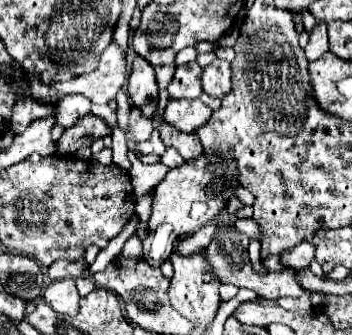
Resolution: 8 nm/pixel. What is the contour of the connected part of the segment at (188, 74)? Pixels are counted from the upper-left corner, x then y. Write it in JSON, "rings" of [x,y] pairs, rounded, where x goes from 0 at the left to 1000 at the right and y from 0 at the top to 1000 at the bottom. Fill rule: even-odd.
{"rings":[[[557,182],[511,194],[500,206],[489,248],[477,254],[483,290],[500,290],[500,296],[557,296],[557,290],[568,290],[568,278],[574,278],[568,224],[574,224],[574,200]]]}

